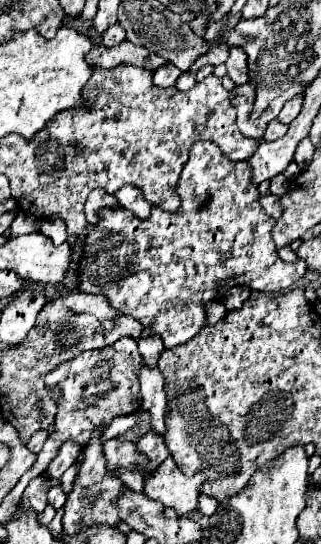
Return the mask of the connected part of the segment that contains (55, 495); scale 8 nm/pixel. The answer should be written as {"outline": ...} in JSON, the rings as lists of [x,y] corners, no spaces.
{"outline":[[[55,484],[55,486],[49,490],[47,498],[49,498],[49,504],[53,504],[53,506],[59,510],[59,508],[65,504],[65,500],[67,500],[67,494],[63,492],[61,484]]]}

